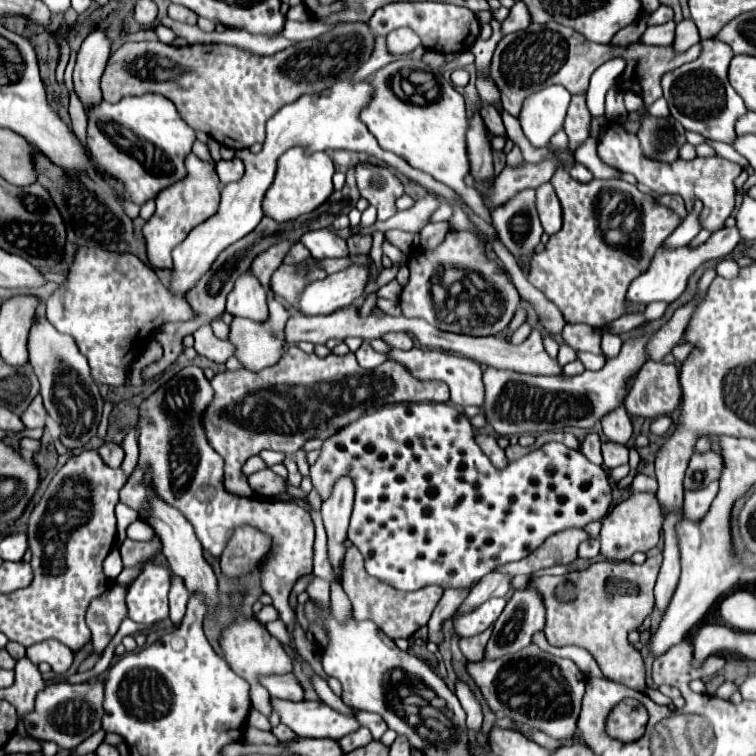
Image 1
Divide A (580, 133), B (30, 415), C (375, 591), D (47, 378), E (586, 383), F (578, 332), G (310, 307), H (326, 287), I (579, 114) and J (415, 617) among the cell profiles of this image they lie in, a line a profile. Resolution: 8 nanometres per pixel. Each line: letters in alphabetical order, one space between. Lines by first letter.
A I
B
C J
D
E
F
G H

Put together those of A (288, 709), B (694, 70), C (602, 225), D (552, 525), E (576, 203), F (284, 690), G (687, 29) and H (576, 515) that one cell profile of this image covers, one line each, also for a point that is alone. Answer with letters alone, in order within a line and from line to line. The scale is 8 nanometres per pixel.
A
B
C E
D H
F
G

